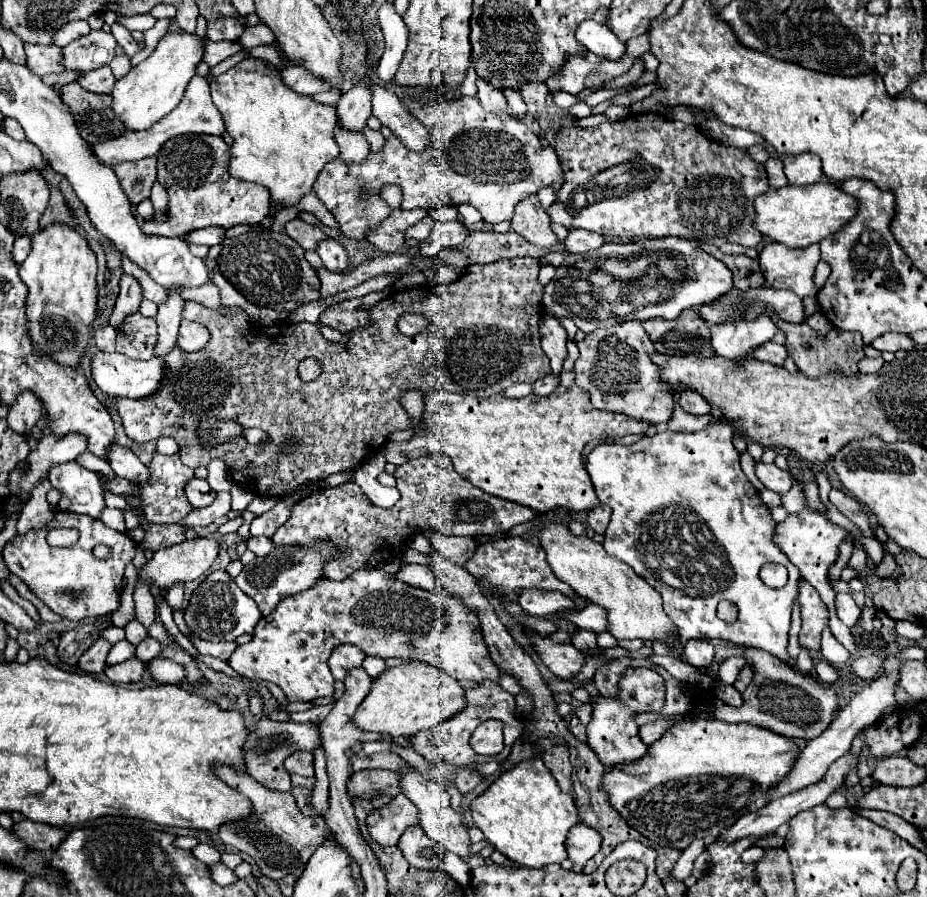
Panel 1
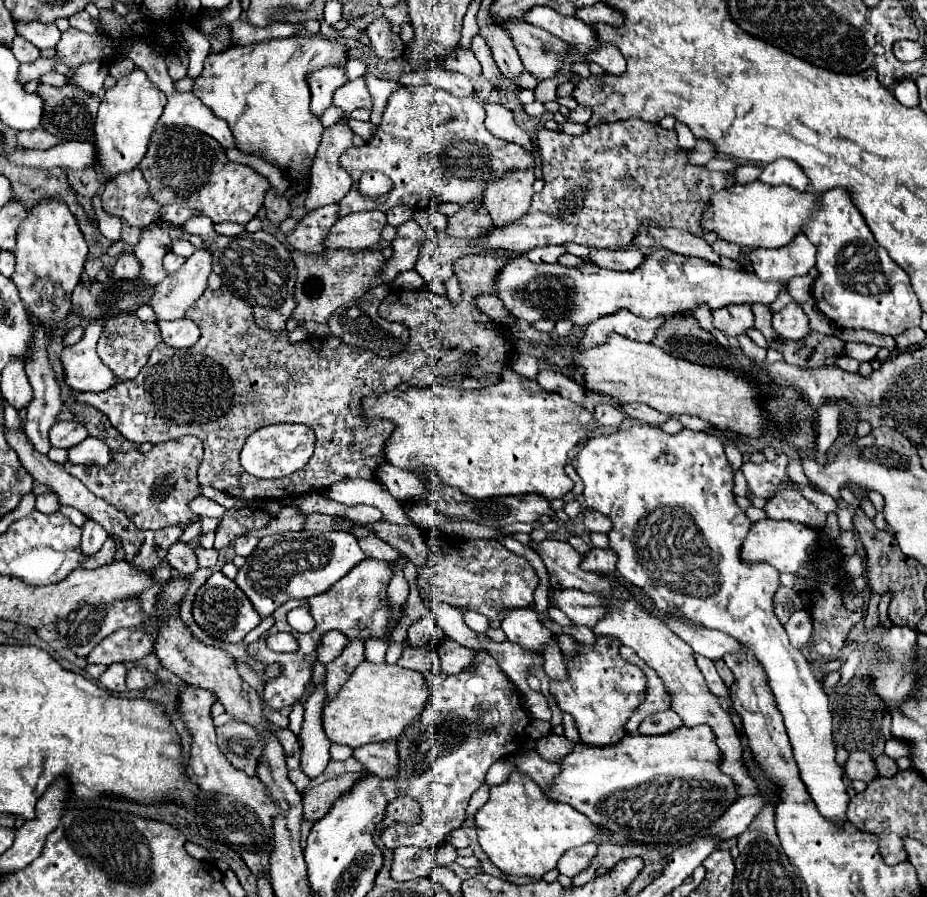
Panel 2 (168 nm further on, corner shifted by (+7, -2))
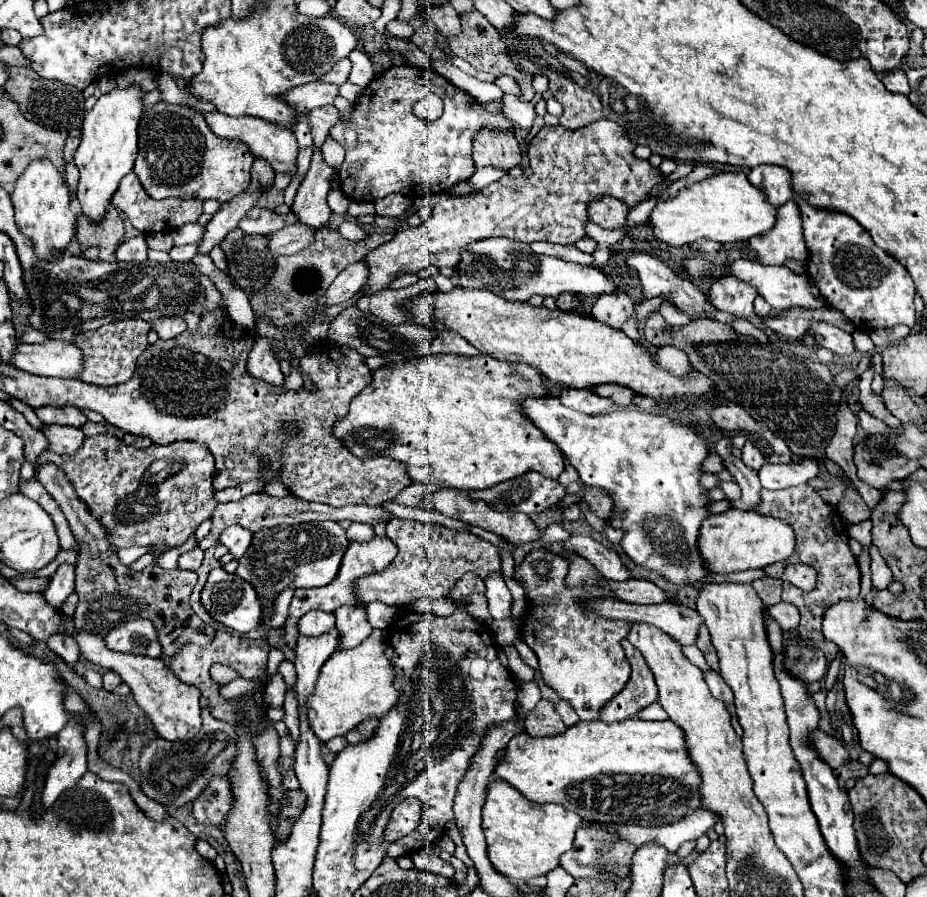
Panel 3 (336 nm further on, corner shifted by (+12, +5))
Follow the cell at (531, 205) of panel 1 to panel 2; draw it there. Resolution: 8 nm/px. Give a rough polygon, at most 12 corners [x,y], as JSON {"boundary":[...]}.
{"boundary":[[518,170],[488,186],[484,208],[496,226],[528,212],[532,170]]}

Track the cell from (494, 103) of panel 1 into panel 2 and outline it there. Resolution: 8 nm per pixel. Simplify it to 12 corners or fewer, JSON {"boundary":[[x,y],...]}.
{"boundary":[[458,48],[444,60],[446,70],[466,74],[470,80],[482,76],[474,52]]}

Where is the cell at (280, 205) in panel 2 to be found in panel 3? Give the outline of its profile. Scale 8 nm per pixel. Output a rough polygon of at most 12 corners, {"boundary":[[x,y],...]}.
{"boundary":[[255,157],[251,181],[271,185],[275,173],[267,161]]}

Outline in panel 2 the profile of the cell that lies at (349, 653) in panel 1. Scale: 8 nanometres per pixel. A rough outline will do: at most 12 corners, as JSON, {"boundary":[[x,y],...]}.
{"boundary":[[338,630],[324,634],[318,662],[330,664],[346,648],[348,638]]}

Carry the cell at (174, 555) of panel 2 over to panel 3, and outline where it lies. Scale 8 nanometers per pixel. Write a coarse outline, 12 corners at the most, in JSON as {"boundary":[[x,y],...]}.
{"boundary":[[199,547],[179,557],[179,569],[197,571],[203,561]]}

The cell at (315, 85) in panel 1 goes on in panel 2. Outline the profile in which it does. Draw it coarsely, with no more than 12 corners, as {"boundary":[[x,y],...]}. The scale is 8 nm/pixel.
{"boundary":[[322,68],[308,74],[312,104],[320,114],[334,90],[346,82],[344,70]]}

